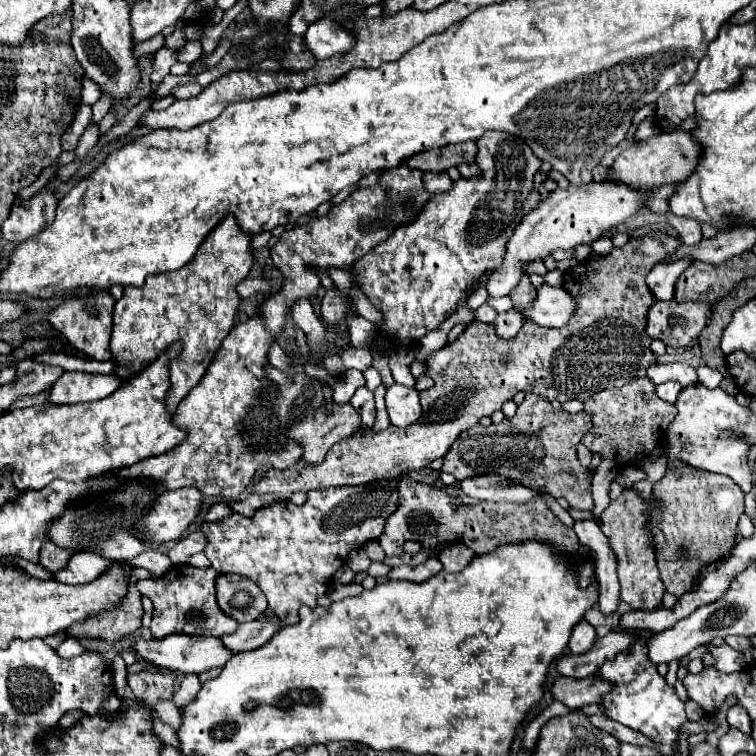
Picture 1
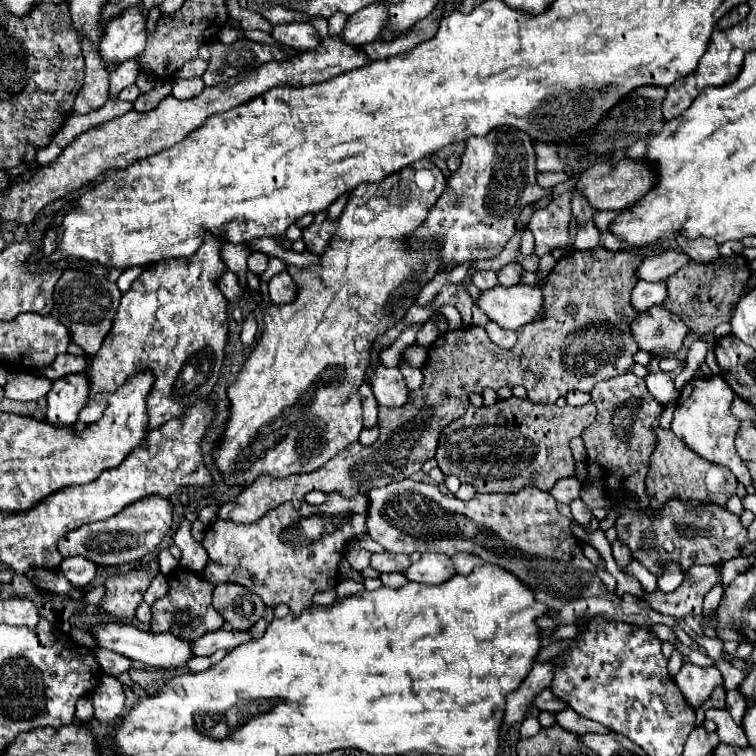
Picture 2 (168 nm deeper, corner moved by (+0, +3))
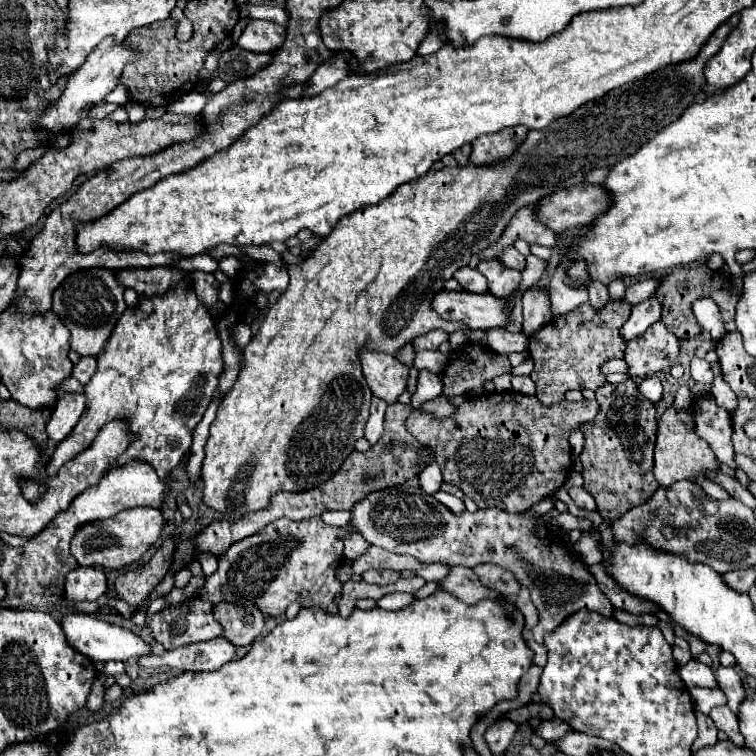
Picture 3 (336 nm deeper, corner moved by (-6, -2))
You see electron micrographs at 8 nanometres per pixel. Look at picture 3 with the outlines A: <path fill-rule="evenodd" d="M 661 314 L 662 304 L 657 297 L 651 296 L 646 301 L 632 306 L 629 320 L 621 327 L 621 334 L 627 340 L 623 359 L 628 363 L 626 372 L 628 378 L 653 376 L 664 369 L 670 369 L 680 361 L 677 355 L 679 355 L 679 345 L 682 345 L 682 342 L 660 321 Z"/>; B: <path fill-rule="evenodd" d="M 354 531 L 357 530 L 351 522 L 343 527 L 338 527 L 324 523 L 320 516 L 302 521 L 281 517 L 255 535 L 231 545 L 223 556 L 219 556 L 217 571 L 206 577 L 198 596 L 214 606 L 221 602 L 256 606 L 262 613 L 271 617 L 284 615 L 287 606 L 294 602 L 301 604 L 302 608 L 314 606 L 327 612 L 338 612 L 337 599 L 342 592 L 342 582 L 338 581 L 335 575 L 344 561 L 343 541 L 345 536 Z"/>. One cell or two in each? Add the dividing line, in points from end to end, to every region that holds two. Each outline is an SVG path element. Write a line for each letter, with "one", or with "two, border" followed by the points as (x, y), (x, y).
A: two, border (659, 320), (656, 320), (644, 331), (627, 341)
B: one

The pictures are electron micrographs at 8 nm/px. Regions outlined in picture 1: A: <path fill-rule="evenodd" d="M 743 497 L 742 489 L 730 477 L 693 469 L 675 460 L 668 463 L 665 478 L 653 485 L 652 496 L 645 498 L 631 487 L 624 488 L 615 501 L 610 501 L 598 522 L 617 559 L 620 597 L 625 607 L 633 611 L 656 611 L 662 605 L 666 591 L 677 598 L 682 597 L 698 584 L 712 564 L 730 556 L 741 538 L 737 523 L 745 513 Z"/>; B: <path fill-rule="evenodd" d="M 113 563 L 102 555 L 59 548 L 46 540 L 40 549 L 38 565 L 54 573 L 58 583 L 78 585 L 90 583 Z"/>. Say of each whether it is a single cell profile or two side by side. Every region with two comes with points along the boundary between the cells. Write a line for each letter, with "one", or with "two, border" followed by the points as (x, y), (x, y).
A: two, border (652, 495), (659, 506), (649, 515), (647, 526), (652, 535), (660, 581), (666, 590)
B: two, border (75, 551), (64, 567), (54, 573)

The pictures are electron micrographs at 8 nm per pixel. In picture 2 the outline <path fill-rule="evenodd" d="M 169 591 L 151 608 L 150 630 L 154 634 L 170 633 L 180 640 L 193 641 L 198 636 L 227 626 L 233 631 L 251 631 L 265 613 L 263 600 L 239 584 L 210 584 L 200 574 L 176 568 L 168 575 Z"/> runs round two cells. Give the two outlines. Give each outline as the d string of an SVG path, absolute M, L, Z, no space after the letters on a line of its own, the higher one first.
M176 568L168 575L169 591L163 598L157 599L151 608L150 630L154 634L170 633L180 640L193 641L198 636L225 627L225 619L212 605L215 585L202 578L200 574Z
M233 583L215 586L212 605L225 619L225 626L233 631L251 631L266 609L263 600L255 592Z

